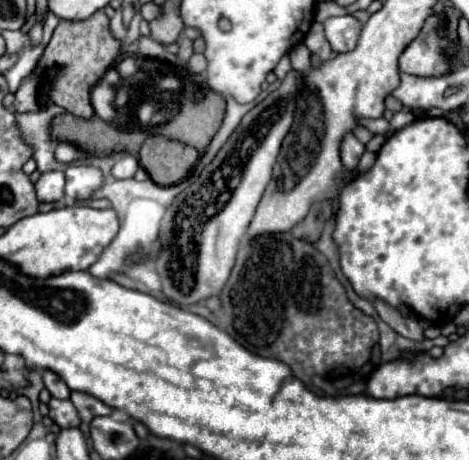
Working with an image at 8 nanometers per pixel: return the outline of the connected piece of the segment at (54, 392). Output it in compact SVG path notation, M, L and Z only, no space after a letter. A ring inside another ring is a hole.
M44 371L42 377L44 377L44 385L46 385L46 389L50 391L52 397L56 397L56 399L70 399L70 389L68 389L68 385L66 385L62 379L54 377L52 371Z

